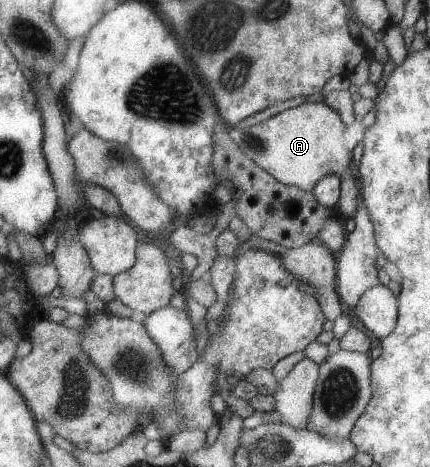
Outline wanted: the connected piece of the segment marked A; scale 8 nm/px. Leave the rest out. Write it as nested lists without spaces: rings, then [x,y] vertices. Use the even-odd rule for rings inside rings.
[[[325,102],[301,103],[291,110],[285,109],[267,122],[243,130],[234,126],[229,128],[234,141],[251,160],[279,182],[304,191],[313,191],[322,178],[339,175],[345,168],[350,168],[353,150],[347,150],[343,144],[345,130],[346,121]]]

